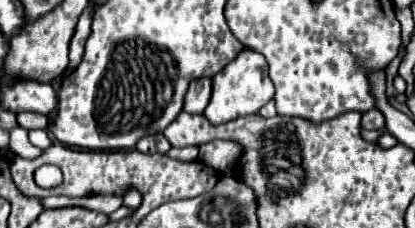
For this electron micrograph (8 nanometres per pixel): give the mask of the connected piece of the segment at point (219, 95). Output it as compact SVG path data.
M244 47L232 63L228 63L220 73L212 77L212 97L208 107L204 109L204 115L214 125L226 123L236 117L258 113L262 105L272 101L272 97L274 97L274 85L272 85L272 79L268 77L268 63L264 55Z

